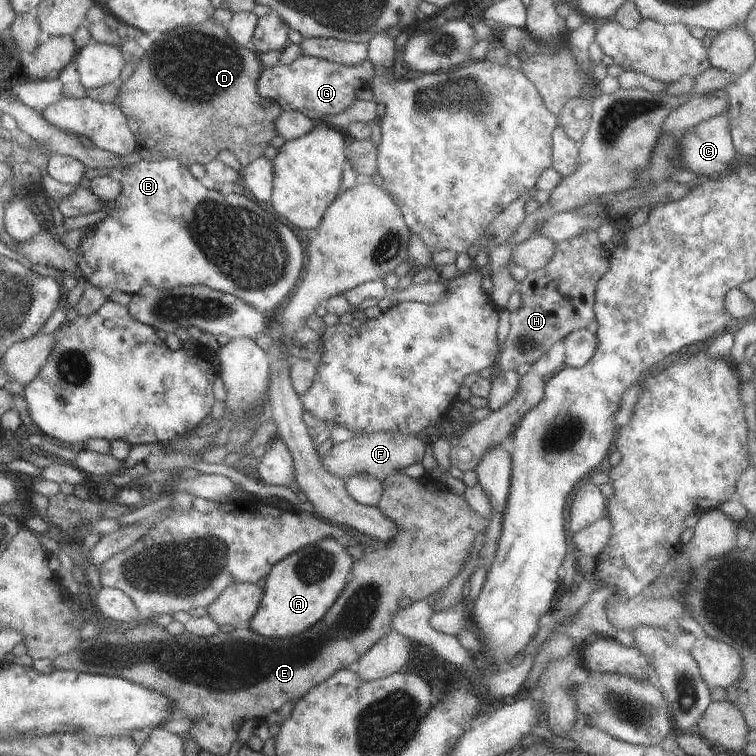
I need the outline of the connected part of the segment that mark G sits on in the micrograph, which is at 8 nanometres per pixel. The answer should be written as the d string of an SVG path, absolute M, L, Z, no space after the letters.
M301 54L290 64L278 64L262 70L257 80L257 91L260 97L277 102L283 111L298 111L320 122L322 117L348 108L356 99L356 90L369 86L372 77L373 64L370 59L348 66Z

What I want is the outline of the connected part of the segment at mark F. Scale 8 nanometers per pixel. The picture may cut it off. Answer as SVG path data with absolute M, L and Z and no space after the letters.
M378 431L377 433L364 433L350 438L340 444L332 445L327 453L320 455L324 468L334 476L348 480L355 474L369 474L379 481L383 481L392 473L422 461L424 455L429 453L428 444L416 435L405 435L394 431Z

